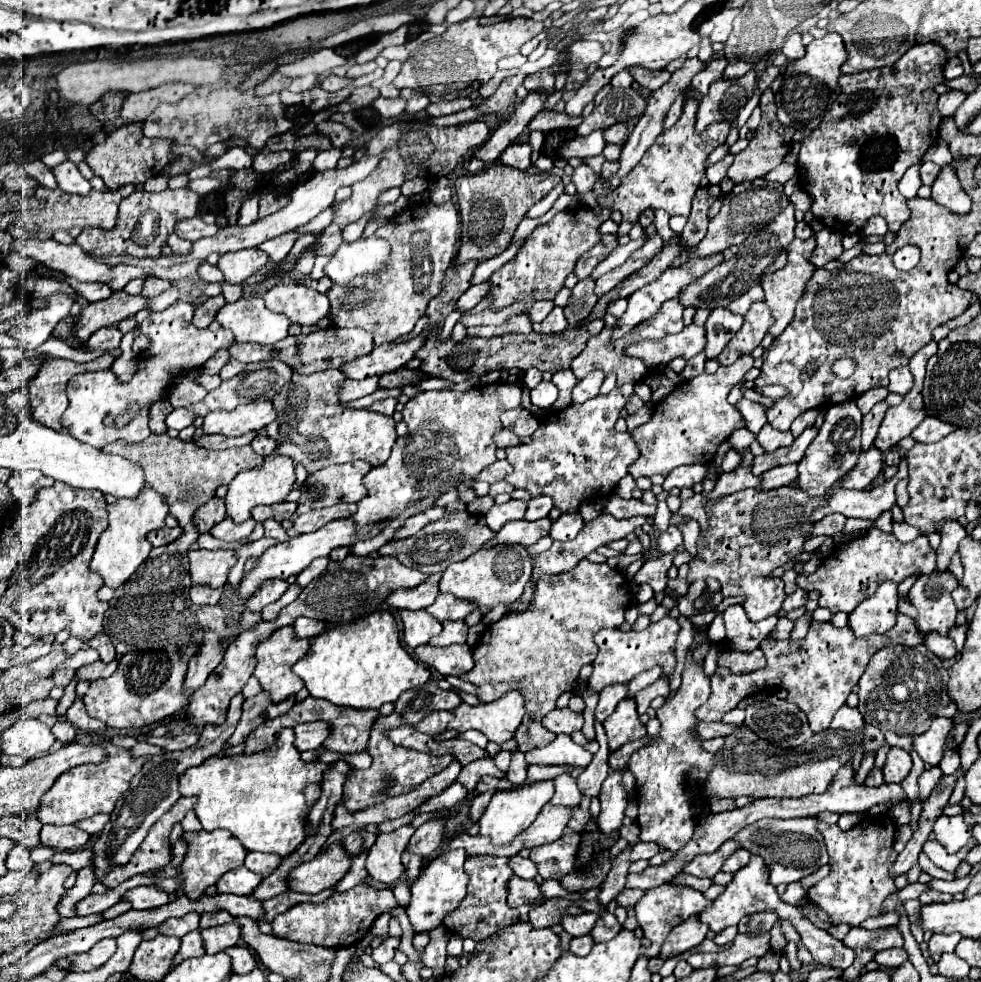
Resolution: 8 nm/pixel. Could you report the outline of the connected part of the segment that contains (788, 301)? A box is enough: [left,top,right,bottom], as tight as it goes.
[762,237,816,337]

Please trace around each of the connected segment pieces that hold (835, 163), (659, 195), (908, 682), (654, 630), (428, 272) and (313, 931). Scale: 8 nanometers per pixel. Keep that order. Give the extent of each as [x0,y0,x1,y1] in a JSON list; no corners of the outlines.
[[798,45,948,235],[598,99,730,223],[858,645,952,753],[588,615,680,693],[326,201,460,343],[272,885,398,947]]

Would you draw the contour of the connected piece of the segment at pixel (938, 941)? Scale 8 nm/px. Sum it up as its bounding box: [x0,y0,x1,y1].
[930,933,962,963]

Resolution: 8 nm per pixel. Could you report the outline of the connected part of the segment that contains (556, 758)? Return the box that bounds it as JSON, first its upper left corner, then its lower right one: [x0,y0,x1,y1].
[526,735,592,767]

